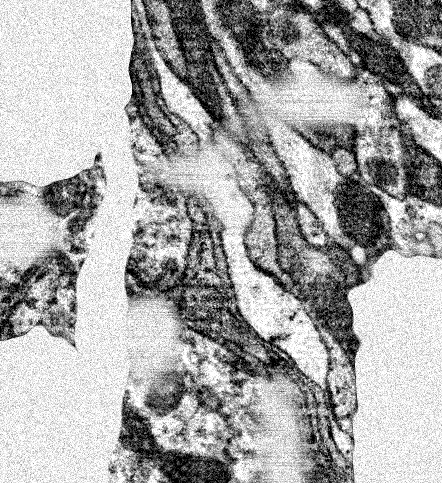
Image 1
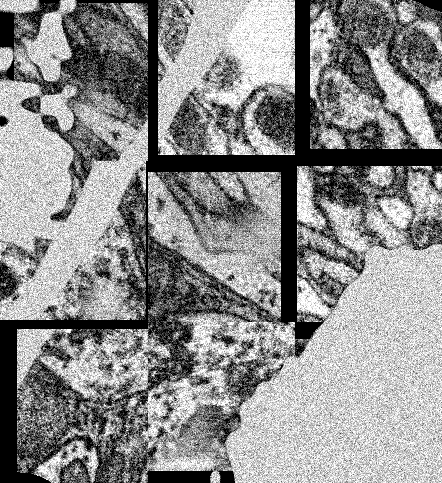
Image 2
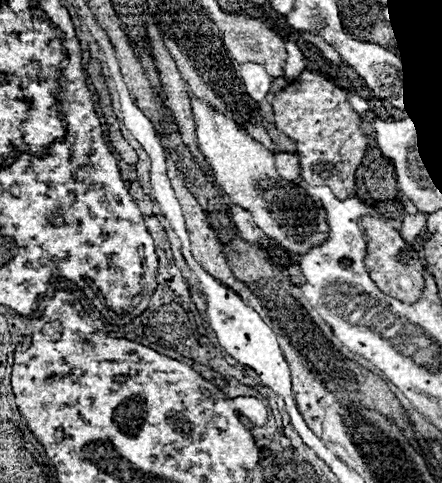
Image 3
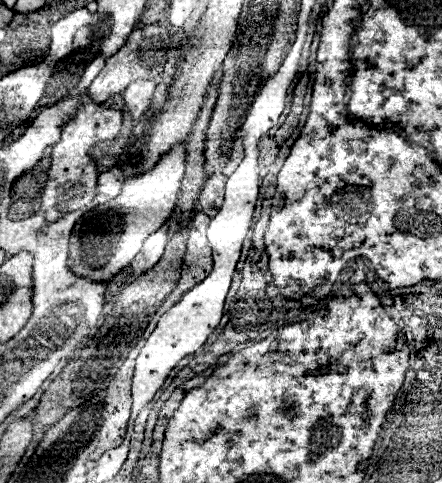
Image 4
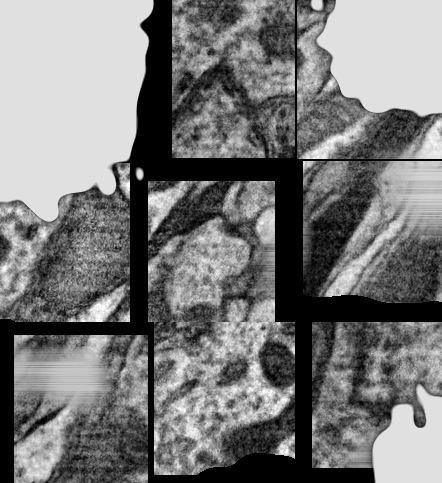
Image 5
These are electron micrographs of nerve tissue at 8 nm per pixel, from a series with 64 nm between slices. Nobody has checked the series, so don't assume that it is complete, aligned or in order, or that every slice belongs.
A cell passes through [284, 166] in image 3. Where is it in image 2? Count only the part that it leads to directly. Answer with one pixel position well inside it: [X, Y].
[332, 141]

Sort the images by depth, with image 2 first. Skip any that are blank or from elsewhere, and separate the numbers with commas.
2, 4, 1, 5, 3

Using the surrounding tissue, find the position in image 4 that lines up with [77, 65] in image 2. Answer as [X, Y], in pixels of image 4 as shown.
[97, 413]

